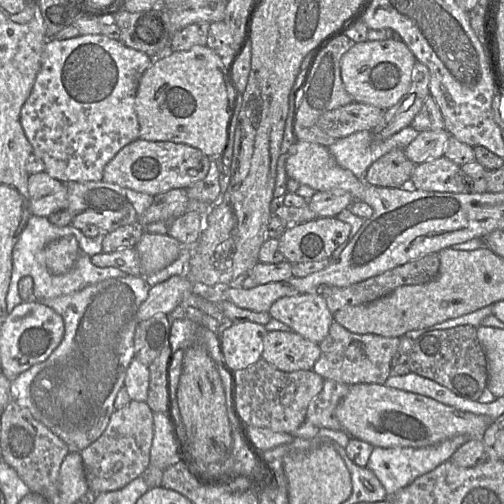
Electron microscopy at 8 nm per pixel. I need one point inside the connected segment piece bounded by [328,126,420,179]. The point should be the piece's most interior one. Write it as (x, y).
(356, 152)

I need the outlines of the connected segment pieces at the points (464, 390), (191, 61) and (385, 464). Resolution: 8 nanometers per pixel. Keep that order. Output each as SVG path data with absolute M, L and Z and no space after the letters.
M461 325L430 330L414 340L406 362L410 372L429 378L466 399L477 401L487 387L487 361L478 341L476 327Z
M195 45L188 50L154 61L143 74L135 99L135 110L140 127L139 138L148 141L169 141L187 144L201 150L210 159L221 158L228 140L237 91L223 59L208 46Z
M455 436L440 444L423 448L374 447L367 467L378 477L387 495L390 496L410 485L420 476L433 471L444 462L450 460L454 452L469 439L470 437L468 436Z

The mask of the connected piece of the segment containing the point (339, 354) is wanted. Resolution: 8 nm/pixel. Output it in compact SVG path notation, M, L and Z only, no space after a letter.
M334 320L330 325L328 335L319 344L321 355L315 362L313 371L323 379L348 385L358 383L384 384L391 375L391 359L399 347L400 341L400 337L356 334Z

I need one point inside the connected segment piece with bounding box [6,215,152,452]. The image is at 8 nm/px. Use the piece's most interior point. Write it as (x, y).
(72, 392)

